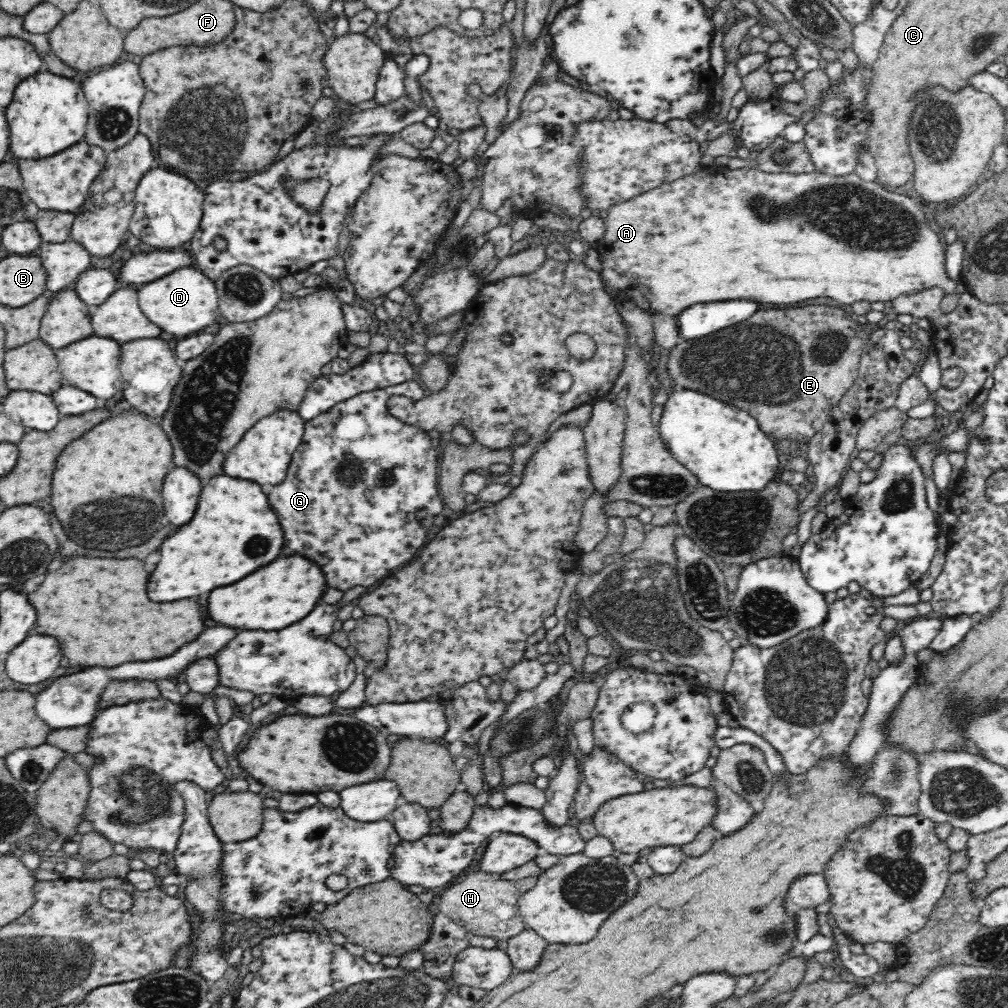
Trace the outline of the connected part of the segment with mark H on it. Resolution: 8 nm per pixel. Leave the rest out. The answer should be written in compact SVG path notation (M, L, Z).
M471 870L450 884L440 898L439 910L455 923L462 924L471 934L508 941L526 929L518 912L520 895L521 892L516 888L515 881L482 870Z

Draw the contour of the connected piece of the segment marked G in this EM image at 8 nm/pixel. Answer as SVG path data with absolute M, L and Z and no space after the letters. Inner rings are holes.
M406 380L402 384L396 384L396 386L389 386L372 392L361 392L354 398L335 404L328 412L316 415L306 421L301 443L298 444L294 452L286 480L282 484L270 488L270 492L268 492L268 500L272 504L272 508L276 510L276 514L280 518L280 524L284 528L284 536L286 536L286 550L288 552L286 554L282 552L282 556L288 556L290 552L294 552L294 554L302 554L302 556L314 560L322 568L328 588L336 588L345 592L354 586L367 588L378 583L380 578L385 578L387 574L391 574L391 572L396 570L397 566L402 567L407 561L414 558L418 548L424 547L428 542L427 537L430 533L418 520L416 512L424 509L426 512L436 515L445 513L446 510L442 496L440 496L438 491L438 452L435 452L434 446L432 446L432 439L428 436L427 431L422 430L420 427L406 426L398 418L394 419L387 407L388 400L392 395L402 395L414 400L420 400L425 397L424 390L420 387L420 384L413 380Z

